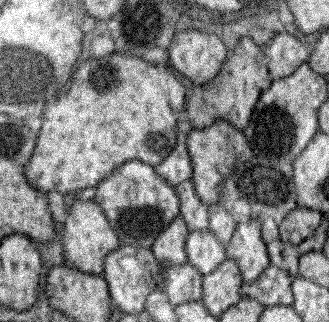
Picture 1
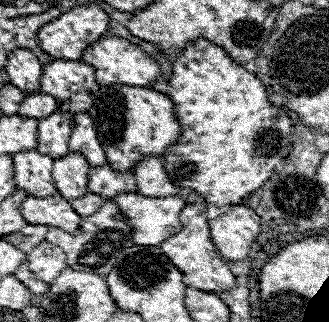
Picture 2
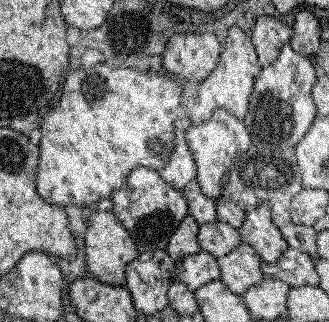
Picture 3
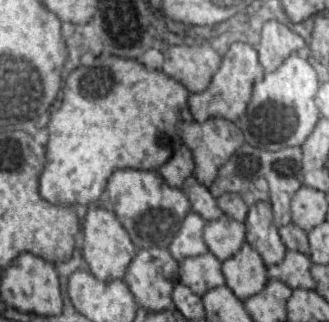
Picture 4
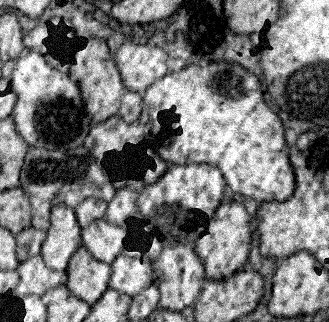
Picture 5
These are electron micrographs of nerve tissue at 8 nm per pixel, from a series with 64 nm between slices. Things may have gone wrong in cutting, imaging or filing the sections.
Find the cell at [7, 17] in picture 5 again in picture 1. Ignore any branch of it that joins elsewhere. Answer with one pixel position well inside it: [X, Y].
[327, 51]

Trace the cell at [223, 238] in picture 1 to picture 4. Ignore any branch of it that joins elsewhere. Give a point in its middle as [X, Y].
[230, 204]

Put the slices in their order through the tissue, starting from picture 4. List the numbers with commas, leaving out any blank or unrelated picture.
4, 5, 2, 3, 1

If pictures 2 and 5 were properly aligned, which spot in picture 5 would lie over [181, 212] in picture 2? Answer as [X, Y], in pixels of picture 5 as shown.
[130, 122]

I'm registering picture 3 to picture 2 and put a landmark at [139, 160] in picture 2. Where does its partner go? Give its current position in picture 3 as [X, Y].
[172, 186]

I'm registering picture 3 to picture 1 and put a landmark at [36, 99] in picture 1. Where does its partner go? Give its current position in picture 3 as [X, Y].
[28, 110]

